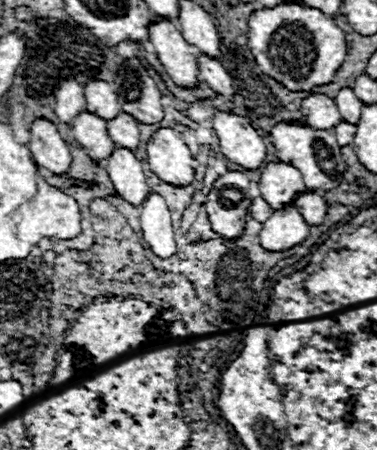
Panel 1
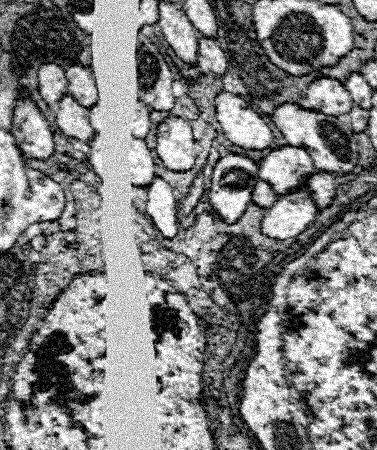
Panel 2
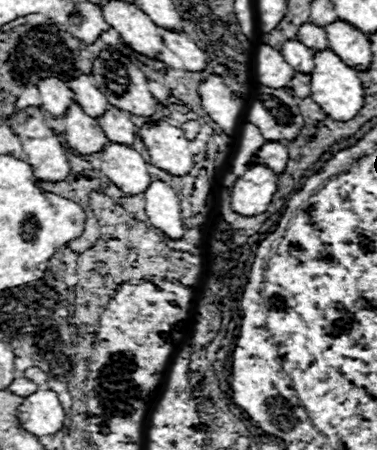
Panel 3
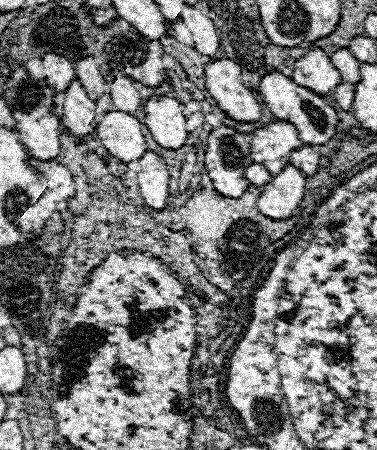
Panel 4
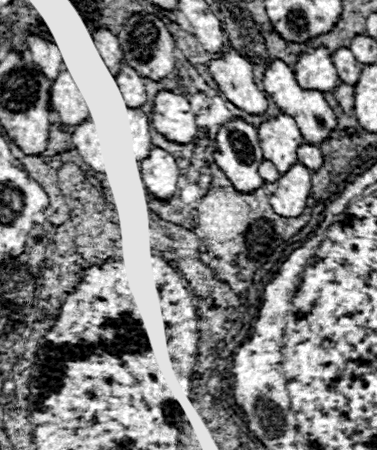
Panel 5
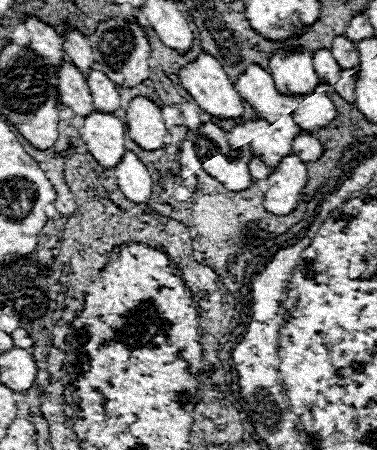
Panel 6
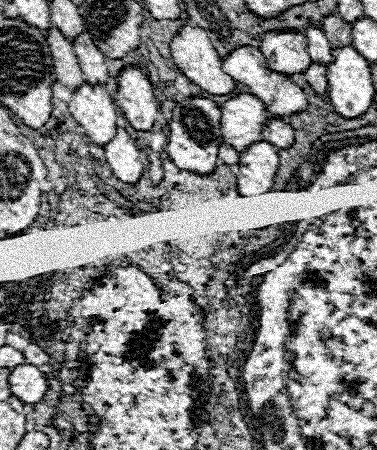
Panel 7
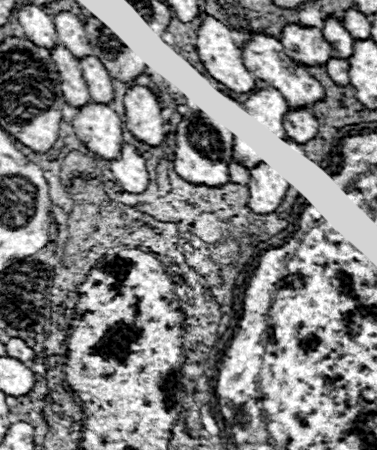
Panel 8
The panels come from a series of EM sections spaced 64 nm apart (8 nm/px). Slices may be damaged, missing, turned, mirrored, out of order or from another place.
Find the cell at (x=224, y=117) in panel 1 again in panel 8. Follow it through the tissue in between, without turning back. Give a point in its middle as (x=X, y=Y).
(x=222, y=59)

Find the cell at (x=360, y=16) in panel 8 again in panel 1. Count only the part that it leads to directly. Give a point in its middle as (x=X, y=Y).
(x=368, y=90)

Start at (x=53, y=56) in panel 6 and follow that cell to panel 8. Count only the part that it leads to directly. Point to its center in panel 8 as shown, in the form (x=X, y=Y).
(x=38, y=26)

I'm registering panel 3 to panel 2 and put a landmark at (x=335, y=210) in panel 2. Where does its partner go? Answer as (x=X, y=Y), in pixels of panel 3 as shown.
(x=296, y=186)

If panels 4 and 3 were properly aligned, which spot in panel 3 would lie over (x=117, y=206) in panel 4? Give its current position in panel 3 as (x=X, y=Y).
(x=125, y=232)

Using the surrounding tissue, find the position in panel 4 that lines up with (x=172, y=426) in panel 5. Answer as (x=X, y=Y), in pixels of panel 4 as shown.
(x=181, y=415)

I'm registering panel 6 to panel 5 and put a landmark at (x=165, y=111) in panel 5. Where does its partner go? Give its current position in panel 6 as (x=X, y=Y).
(x=140, y=124)

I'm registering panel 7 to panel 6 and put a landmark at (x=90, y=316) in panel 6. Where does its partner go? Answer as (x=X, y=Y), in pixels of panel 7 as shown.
(x=98, y=335)

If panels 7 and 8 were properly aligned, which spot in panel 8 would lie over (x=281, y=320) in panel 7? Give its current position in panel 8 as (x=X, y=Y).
(x=259, y=322)

